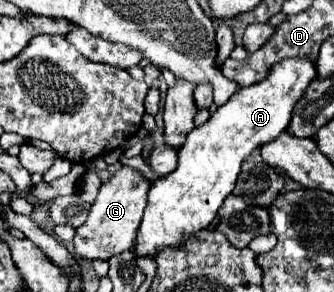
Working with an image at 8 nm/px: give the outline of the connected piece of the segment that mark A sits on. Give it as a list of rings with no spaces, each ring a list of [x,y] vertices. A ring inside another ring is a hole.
[[[284,59],[270,69],[270,77],[238,89],[204,125],[194,127],[186,135],[186,143],[178,149],[178,167],[170,175],[154,179],[150,185],[148,205],[132,247],[134,259],[154,259],[166,247],[178,249],[186,237],[206,229],[214,221],[222,201],[236,185],[242,161],[256,147],[272,141],[288,127],[294,103],[314,77],[316,69],[310,59]]]

